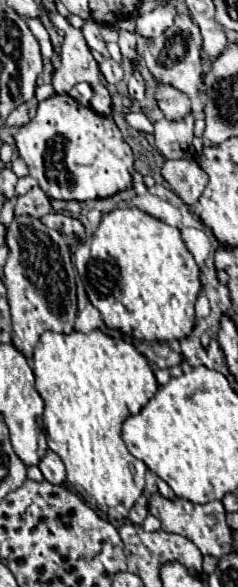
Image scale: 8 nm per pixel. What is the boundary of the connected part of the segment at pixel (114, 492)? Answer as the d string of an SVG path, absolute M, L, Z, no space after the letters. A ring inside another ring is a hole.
M100 329L90 333L72 331L70 335L46 331L40 335L38 345L34 347L34 375L36 391L44 399L42 421L48 447L58 453L66 465L66 485L80 493L90 507L100 509L110 519L120 521L128 517L130 507L144 493L146 465L126 449L122 441L122 423L128 415L136 415L158 389L158 381L148 365L148 359L138 353L130 341L110 337Z

